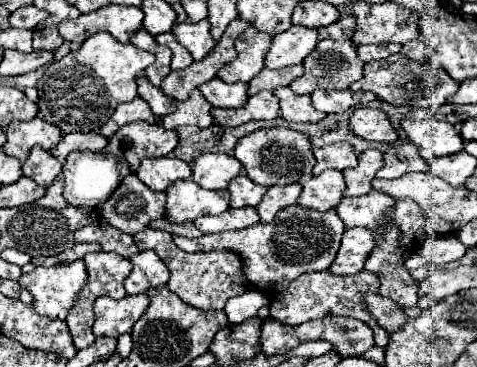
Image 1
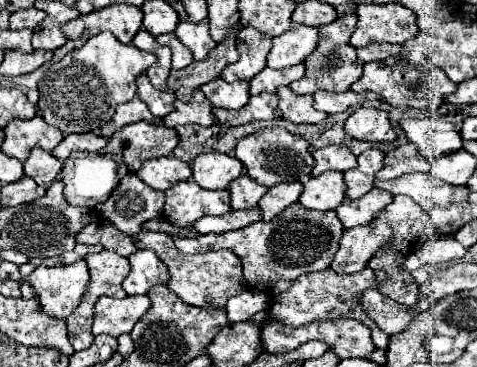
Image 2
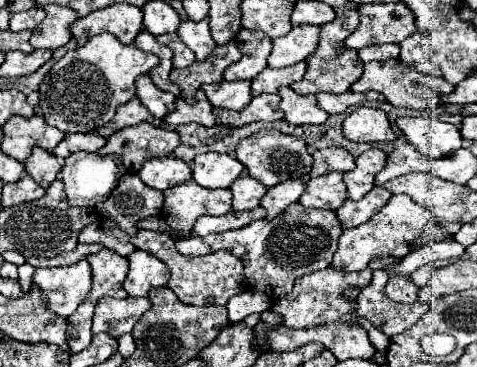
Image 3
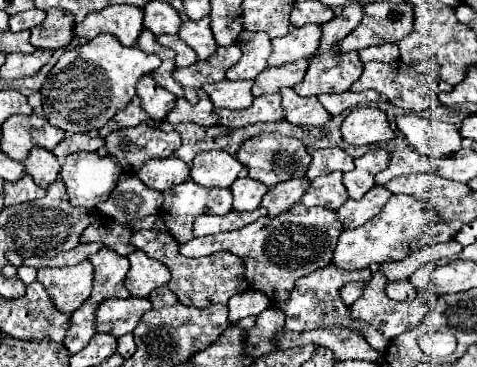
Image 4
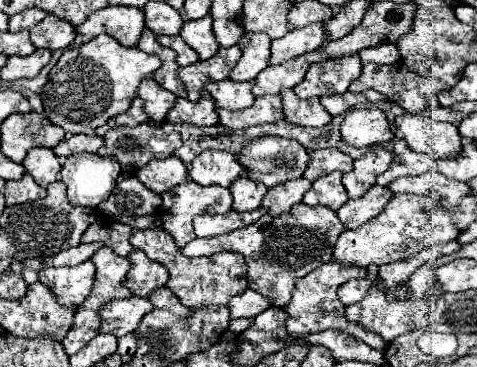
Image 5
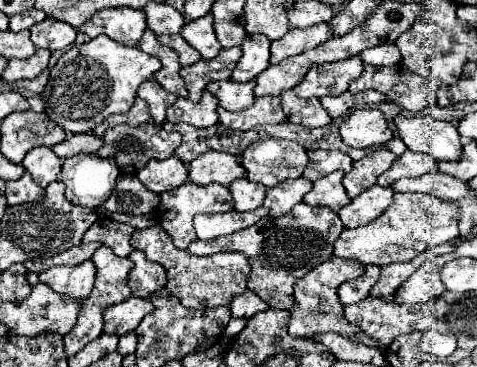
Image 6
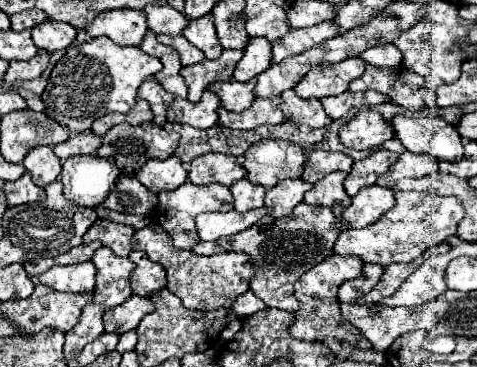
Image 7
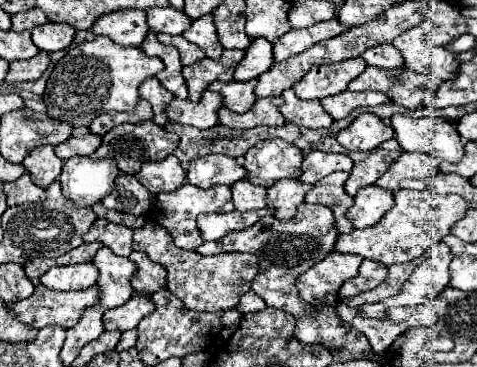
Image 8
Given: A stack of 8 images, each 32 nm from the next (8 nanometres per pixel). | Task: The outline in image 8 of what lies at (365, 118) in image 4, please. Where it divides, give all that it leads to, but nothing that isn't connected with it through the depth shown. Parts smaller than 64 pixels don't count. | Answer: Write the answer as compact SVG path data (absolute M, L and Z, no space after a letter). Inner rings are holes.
M362 112L348 128L340 130L338 142L348 150L358 152L370 152L378 148L382 142L390 140L394 136L394 130L382 122L372 112Z

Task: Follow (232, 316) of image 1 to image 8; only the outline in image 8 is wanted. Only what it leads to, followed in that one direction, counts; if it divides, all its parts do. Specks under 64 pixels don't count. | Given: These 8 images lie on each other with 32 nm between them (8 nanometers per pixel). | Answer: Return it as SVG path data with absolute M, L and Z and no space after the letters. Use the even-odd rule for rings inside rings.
M248 290L244 296L240 296L240 300L236 304L236 310L240 310L242 316L258 312L258 310L264 310L264 308L266 308L266 302L252 290Z

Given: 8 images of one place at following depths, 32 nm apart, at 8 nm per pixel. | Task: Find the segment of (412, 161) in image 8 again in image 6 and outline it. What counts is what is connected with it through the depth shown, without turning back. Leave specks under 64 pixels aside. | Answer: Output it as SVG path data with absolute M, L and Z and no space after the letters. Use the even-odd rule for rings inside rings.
M406 150L402 156L396 158L396 162L378 178L380 186L390 186L398 178L404 176L422 176L436 170L436 160L428 154L414 154L412 150Z

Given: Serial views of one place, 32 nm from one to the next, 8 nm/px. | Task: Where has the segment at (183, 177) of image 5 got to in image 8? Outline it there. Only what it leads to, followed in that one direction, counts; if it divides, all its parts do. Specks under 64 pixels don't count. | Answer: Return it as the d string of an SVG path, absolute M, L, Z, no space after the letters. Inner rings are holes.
M168 156L160 162L142 164L136 178L140 180L142 186L146 186L146 190L158 194L158 192L172 192L180 188L186 182L186 172L180 160L176 160L176 156Z

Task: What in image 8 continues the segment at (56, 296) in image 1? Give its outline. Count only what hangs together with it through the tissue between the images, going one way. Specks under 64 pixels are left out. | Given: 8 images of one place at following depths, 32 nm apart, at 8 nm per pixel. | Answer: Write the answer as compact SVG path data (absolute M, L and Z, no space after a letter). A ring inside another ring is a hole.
M76 264L76 266L54 266L44 276L40 276L40 282L52 290L86 290L96 284L98 268L88 264Z

